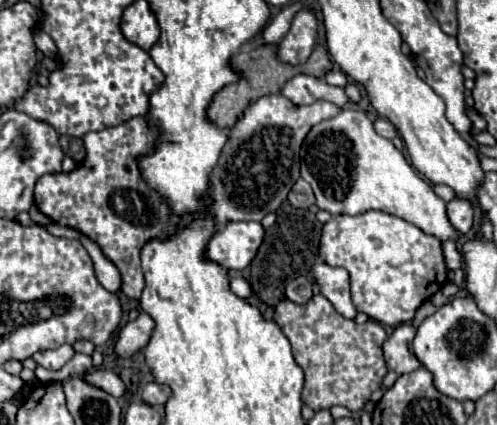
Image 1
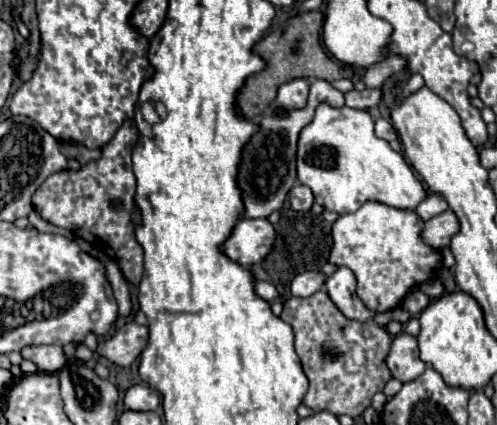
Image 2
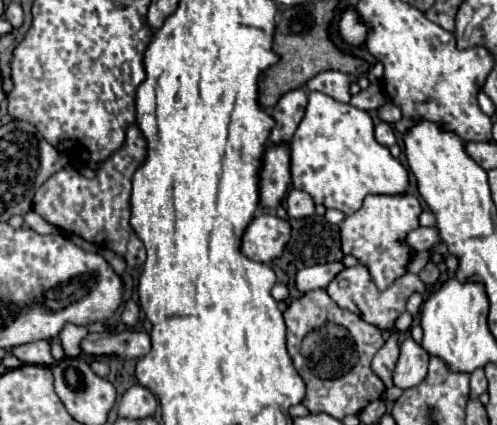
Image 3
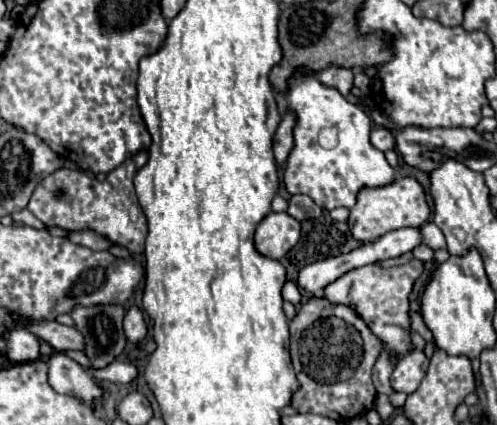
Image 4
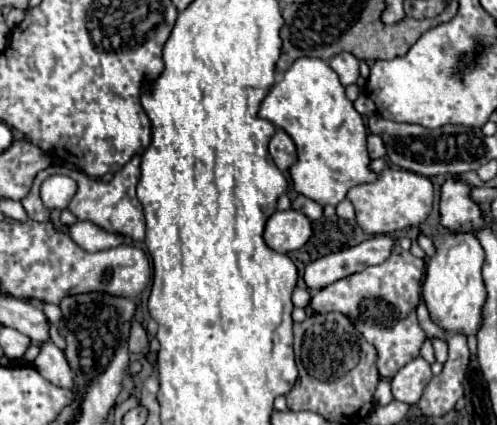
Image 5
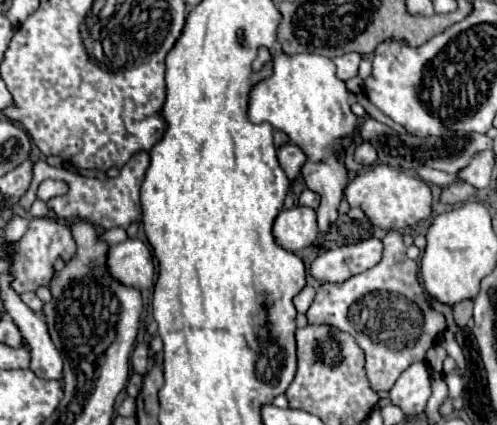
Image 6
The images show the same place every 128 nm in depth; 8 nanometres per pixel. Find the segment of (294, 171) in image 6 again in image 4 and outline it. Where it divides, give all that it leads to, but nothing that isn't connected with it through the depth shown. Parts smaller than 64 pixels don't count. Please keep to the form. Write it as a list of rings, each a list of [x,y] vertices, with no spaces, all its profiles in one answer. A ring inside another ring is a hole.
[[[288,112],[282,116],[280,126],[276,130],[274,136],[274,158],[278,164],[284,164],[292,146],[294,146],[294,136],[292,136],[292,128],[294,128],[294,116]]]

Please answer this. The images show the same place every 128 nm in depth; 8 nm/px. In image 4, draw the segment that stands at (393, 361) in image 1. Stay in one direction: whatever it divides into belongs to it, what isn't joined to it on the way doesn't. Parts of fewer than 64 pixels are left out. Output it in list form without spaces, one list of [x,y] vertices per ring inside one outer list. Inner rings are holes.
[[[412,350],[406,354],[392,372],[392,388],[394,392],[412,394],[420,386],[424,374],[428,370],[428,358],[420,350]]]

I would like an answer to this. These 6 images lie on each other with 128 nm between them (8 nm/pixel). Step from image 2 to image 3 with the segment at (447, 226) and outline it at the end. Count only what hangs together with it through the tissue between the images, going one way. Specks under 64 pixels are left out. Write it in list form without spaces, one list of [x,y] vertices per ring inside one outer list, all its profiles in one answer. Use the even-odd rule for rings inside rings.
[[[416,228],[416,230],[410,230],[404,238],[404,244],[412,250],[412,252],[420,252],[420,250],[430,250],[436,240],[440,240],[436,228]]]

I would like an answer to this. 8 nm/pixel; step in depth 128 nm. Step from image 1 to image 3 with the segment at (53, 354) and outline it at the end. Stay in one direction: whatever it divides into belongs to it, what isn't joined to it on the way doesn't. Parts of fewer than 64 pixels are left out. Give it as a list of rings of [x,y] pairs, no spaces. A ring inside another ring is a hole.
[[[38,340],[38,342],[16,346],[16,348],[12,348],[12,354],[18,360],[22,360],[24,364],[42,364],[42,366],[56,364],[56,360],[50,354],[50,344],[46,340]]]

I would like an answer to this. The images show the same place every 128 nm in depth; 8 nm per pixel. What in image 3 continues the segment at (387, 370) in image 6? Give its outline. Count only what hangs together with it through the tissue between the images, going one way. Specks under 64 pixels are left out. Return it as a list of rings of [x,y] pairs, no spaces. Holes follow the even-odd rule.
[[[356,266],[356,268],[344,268],[330,284],[328,284],[328,294],[330,298],[340,304],[342,308],[348,308],[352,312],[360,312],[362,314],[362,320],[366,320],[368,324],[374,324],[376,328],[380,330],[392,330],[394,328],[394,322],[396,318],[404,312],[406,308],[406,300],[410,294],[418,292],[418,290],[428,290],[428,286],[416,276],[416,274],[410,274],[406,272],[404,276],[396,278],[392,286],[388,286],[386,290],[378,290],[376,284],[372,282],[372,276],[368,272],[366,266]]]

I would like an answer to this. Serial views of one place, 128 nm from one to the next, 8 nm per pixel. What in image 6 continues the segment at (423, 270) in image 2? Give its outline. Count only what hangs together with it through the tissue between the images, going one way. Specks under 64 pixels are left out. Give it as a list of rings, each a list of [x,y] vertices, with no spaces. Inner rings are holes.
[[[374,164],[350,180],[346,186],[346,200],[350,206],[362,208],[374,226],[384,230],[402,230],[430,216],[432,192],[426,182],[416,176],[408,176],[406,172],[388,164]]]

